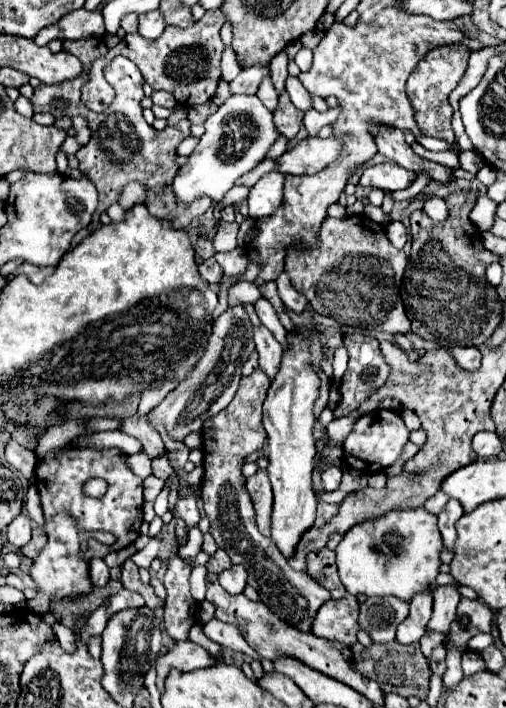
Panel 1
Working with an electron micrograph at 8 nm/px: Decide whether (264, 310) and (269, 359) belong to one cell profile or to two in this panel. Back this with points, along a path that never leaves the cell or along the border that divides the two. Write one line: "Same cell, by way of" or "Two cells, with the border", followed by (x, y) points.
Two cells, with the border (253, 305), (260, 321), (272, 332), (276, 341), (285, 350)

